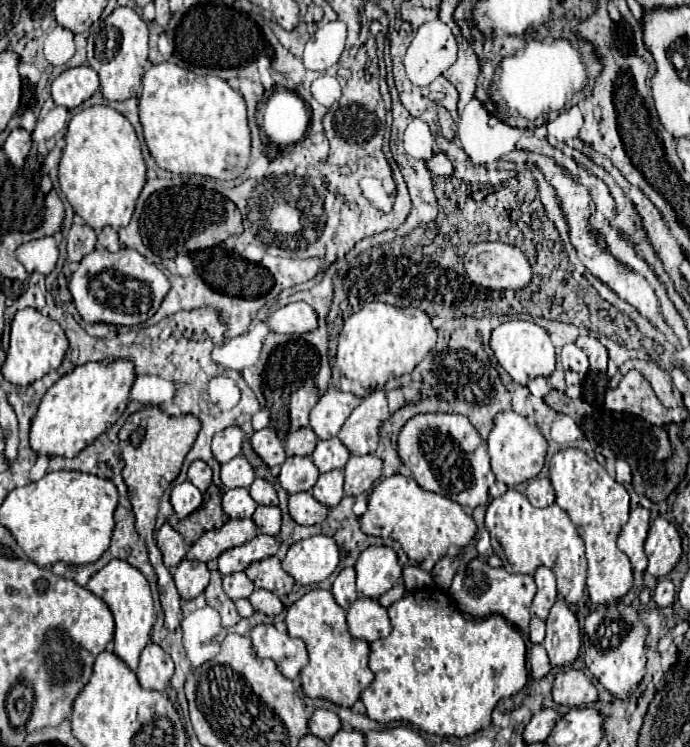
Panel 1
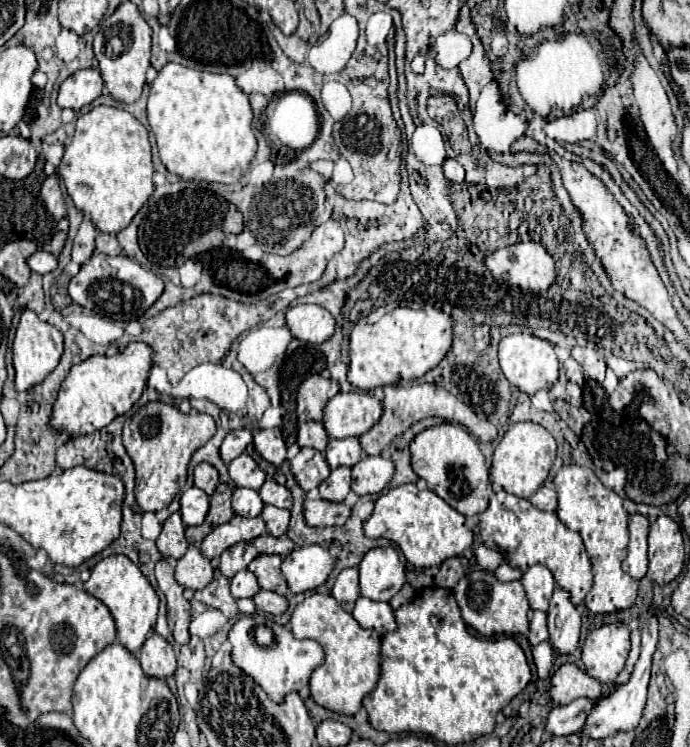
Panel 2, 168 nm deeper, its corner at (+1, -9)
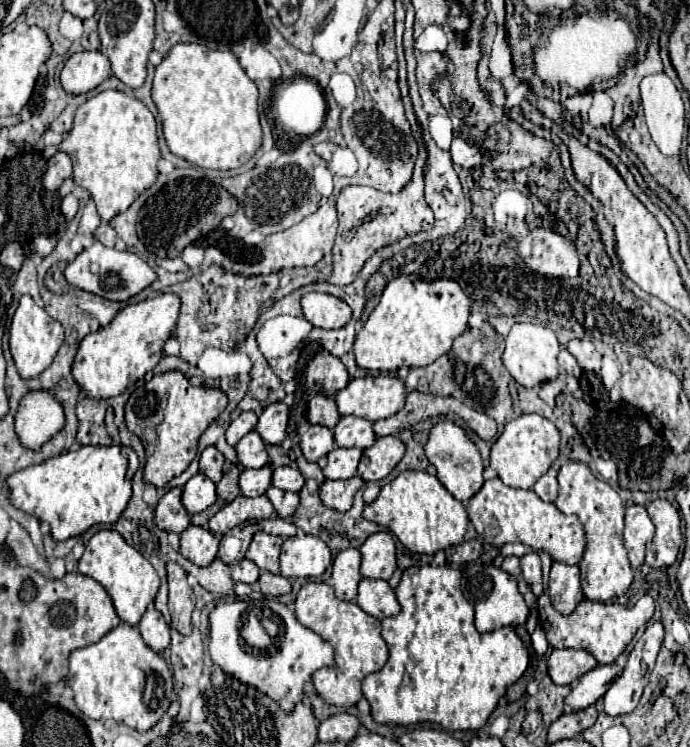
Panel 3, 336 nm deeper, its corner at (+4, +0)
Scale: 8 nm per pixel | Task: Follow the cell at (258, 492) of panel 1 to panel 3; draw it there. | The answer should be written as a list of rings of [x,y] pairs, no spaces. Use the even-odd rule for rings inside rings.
[[[278,467],[272,471],[272,485],[284,491],[298,493],[304,485],[304,477],[296,467]]]

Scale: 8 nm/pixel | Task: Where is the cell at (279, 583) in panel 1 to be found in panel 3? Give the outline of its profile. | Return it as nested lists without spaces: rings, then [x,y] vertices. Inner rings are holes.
[[[258,531],[250,543],[250,549],[246,553],[246,559],[254,561],[260,571],[268,571],[268,573],[278,573],[278,557],[280,557],[280,549],[282,549],[282,539],[262,533]]]

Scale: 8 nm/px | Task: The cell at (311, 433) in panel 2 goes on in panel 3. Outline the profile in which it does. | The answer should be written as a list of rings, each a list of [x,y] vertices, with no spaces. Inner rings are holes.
[[[314,395],[308,401],[308,423],[310,425],[324,425],[328,429],[332,429],[338,423],[340,415],[336,409],[336,403],[332,397],[324,397],[324,395]]]

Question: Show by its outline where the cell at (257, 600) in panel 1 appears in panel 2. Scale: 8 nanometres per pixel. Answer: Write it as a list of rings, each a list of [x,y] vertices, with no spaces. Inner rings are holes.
[[[259,590],[259,594],[255,594],[253,602],[257,604],[259,610],[263,610],[265,614],[273,614],[273,616],[279,616],[287,610],[287,598],[281,594],[275,594],[271,590]]]

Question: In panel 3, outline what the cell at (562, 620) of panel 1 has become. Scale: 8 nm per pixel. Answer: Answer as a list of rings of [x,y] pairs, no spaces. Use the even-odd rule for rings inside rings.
[[[552,563],[548,593],[550,593],[552,605],[558,613],[562,613],[562,615],[572,613],[582,599],[578,567],[564,565],[564,563]]]

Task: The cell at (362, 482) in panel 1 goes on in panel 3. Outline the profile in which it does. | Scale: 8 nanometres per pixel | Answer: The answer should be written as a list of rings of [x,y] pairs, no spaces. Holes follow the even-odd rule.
[[[396,435],[378,437],[376,443],[368,449],[364,449],[360,465],[358,465],[358,477],[368,481],[380,481],[388,477],[388,473],[398,465],[398,461],[404,455],[404,445]]]

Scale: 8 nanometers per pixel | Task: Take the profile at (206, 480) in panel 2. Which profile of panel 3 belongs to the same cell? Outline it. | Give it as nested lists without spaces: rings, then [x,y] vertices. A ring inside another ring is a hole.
[[[206,447],[200,455],[200,473],[206,475],[210,481],[218,483],[222,477],[224,455],[216,447]]]

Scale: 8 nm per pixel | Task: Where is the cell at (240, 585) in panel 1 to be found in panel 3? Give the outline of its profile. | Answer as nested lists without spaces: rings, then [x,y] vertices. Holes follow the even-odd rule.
[[[242,559],[236,565],[230,565],[230,571],[232,571],[232,579],[234,581],[248,583],[248,585],[256,583],[258,577],[260,577],[260,569],[252,561],[248,561],[248,559]]]

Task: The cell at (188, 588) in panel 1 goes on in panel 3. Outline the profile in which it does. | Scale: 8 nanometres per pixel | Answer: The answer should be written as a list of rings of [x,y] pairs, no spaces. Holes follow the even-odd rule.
[[[190,525],[180,535],[180,553],[198,567],[208,567],[218,551],[218,539],[206,527]]]

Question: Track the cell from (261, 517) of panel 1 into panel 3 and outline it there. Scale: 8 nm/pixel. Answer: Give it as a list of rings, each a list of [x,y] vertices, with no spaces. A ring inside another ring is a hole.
[[[270,487],[266,491],[266,497],[272,501],[274,505],[274,511],[280,519],[288,519],[294,515],[294,511],[298,509],[298,493],[288,493],[288,491],[282,491],[282,489],[276,489],[276,487]]]

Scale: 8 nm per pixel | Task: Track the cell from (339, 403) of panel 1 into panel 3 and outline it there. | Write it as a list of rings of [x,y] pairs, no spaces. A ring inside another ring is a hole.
[[[388,375],[352,379],[340,393],[336,393],[334,401],[340,417],[354,415],[364,417],[368,421],[386,419],[398,413],[404,407],[406,389],[400,379]]]

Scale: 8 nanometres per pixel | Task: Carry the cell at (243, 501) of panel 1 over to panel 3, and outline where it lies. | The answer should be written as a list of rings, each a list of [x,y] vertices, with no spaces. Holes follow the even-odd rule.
[[[266,465],[262,469],[246,469],[240,475],[240,493],[242,497],[260,497],[270,487],[272,469]]]

